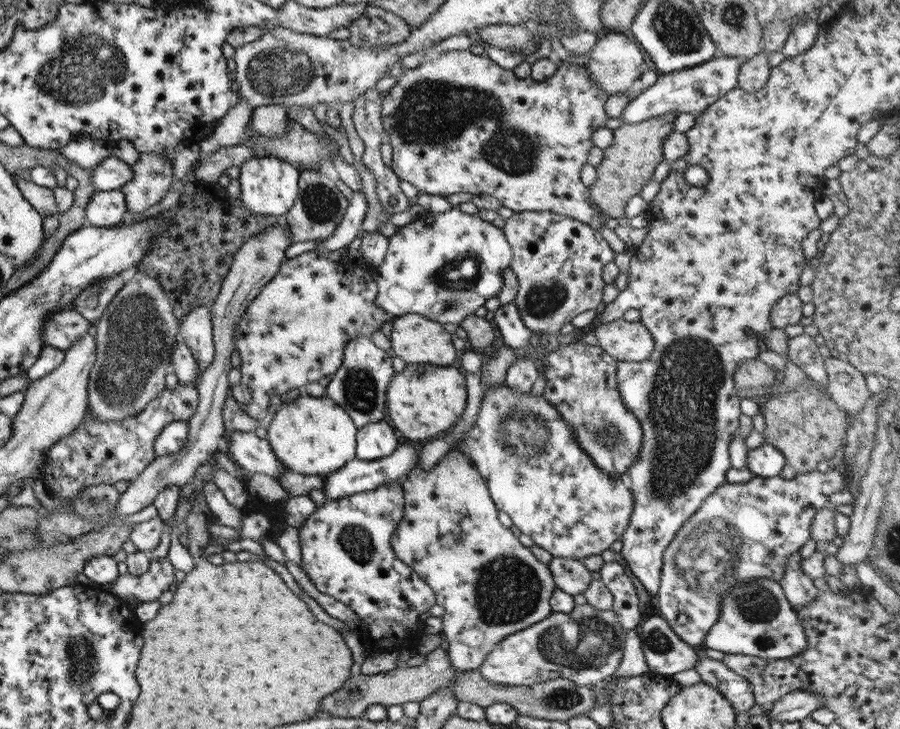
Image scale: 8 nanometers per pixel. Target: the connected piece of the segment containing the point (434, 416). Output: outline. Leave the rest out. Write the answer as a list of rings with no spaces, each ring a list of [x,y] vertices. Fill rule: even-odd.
[[[425,363],[407,364],[405,370],[394,373],[388,382],[386,407],[389,420],[405,439],[428,441],[431,436],[453,427],[465,408],[464,374],[456,364],[437,366]]]

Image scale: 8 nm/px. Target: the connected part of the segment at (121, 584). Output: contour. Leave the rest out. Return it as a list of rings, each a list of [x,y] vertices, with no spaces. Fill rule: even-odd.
[[[169,559],[149,560],[148,569],[141,576],[129,574],[118,576],[109,584],[109,593],[117,598],[126,600],[128,596],[138,598],[138,604],[154,601],[161,596],[161,592],[168,590],[169,584],[175,579],[173,566]]]

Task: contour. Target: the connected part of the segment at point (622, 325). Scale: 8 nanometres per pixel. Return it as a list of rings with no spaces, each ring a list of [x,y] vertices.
[[[621,318],[601,324],[593,331],[599,347],[620,363],[642,363],[650,358],[654,340],[639,321],[627,322]]]

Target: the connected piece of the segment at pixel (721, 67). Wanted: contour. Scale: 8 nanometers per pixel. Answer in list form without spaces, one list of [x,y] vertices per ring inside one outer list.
[[[717,54],[698,66],[659,74],[649,88],[640,90],[639,94],[627,103],[619,118],[622,124],[633,124],[668,112],[698,114],[720,96],[737,87],[737,73],[741,62],[741,59]]]

